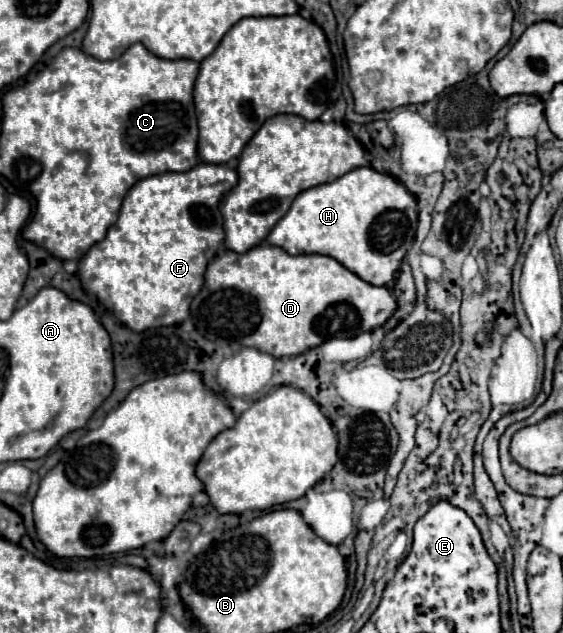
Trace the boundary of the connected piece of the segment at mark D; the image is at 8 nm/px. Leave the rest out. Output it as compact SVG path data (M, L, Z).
M260 244L246 254L236 254L232 250L220 252L214 260L210 260L204 280L204 288L192 304L196 328L208 338L220 336L228 340L230 336L240 346L256 348L274 358L298 356L332 338L354 338L358 334L372 332L398 310L398 300L390 288L364 282L338 260L324 254L292 256L272 244Z

